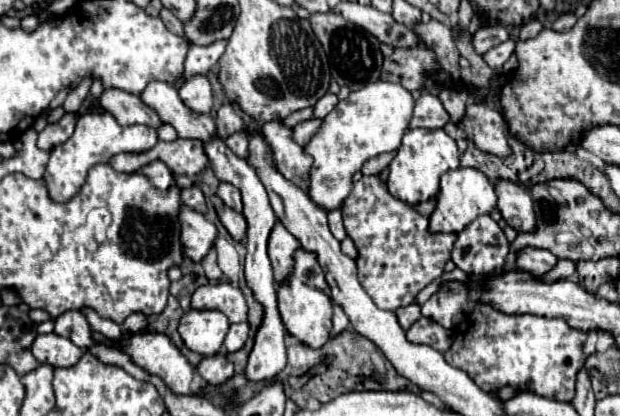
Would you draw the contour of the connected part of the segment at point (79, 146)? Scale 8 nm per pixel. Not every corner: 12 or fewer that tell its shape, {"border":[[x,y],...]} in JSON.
{"border":[[81,115],[51,149],[45,187],[73,199],[93,165],[157,143],[147,125]]}

